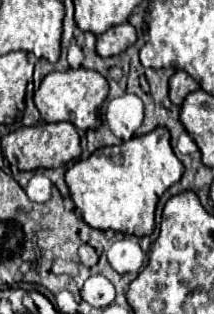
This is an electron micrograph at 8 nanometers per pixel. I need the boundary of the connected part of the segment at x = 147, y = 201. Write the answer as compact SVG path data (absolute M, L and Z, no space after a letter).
M157 127L147 135L133 137L121 145L101 147L89 159L77 161L67 169L65 181L83 221L101 231L119 231L125 235L151 235L155 229L155 207L159 197L181 179L183 163L169 145L169 131Z

